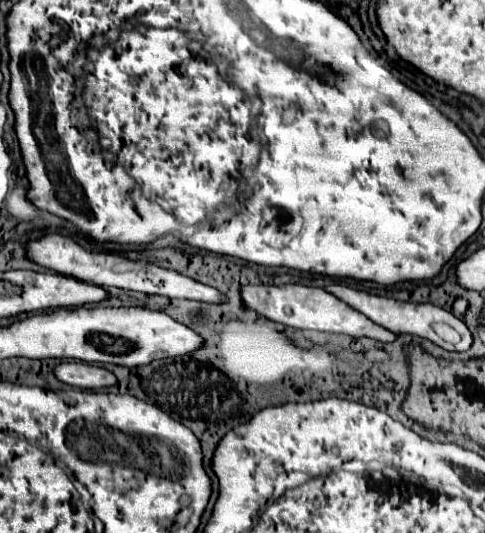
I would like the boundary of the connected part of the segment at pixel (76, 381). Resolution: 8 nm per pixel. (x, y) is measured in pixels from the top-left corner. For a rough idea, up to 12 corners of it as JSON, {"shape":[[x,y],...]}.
{"shape":[[64,361],[56,379],[80,389],[106,389],[116,377],[102,367]]}

